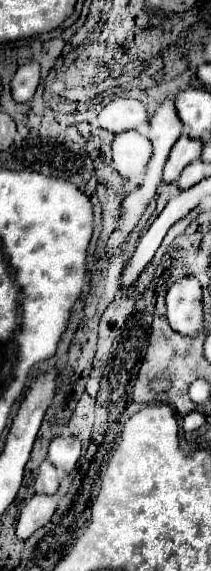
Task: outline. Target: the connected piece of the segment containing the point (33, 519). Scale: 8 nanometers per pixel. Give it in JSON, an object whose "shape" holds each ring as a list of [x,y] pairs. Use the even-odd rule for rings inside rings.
{"shape":[[[34,494],[26,504],[24,508],[20,510],[20,516],[18,516],[18,528],[16,528],[16,534],[18,538],[26,540],[30,538],[32,532],[36,532],[38,528],[46,526],[56,510],[56,496],[50,496],[50,494]]]}

